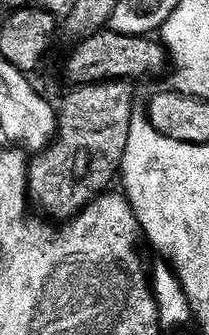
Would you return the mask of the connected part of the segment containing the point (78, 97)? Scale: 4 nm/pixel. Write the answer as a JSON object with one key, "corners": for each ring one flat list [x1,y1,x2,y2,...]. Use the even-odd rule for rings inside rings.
{"corners":[[100,82,94,86,70,89,65,103,59,106,57,136,41,153,29,162,29,200,42,210,46,219,64,224,74,218,84,206,89,206,121,173,121,161,127,152,127,136,131,132,131,120,135,113,133,90,129,82]]}

